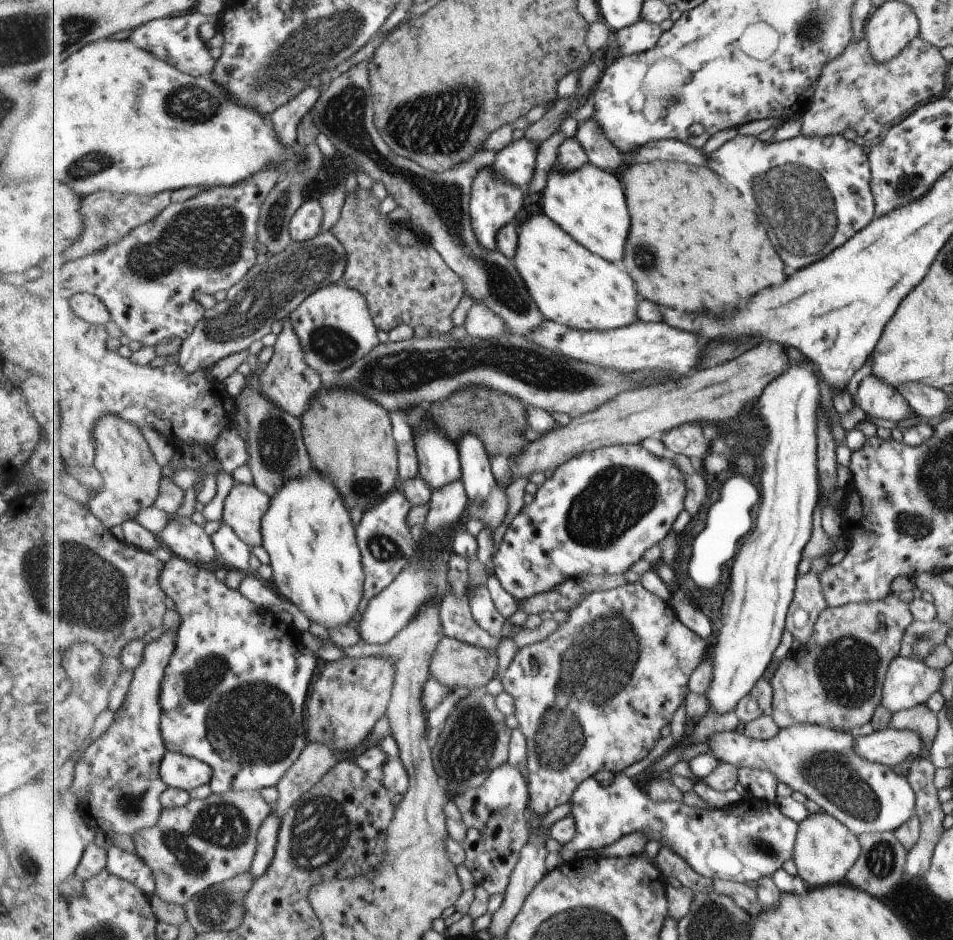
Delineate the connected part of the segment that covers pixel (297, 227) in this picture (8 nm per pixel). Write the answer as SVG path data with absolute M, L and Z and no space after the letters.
M306 199L289 222L293 241L305 242L314 239L323 230L324 210L318 199Z

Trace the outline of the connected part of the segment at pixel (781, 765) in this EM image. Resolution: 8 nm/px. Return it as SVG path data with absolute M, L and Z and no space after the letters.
M801 723L781 729L771 740L751 739L737 732L717 732L707 740L709 754L719 763L728 763L738 770L744 767L769 770L777 777L778 782L790 786L804 794L811 802L815 802L822 812L837 819L855 836L863 833L882 833L893 831L914 814L914 792L911 790L906 777L896 773L889 765L871 762L858 755L854 749L855 731L834 729L827 725Z

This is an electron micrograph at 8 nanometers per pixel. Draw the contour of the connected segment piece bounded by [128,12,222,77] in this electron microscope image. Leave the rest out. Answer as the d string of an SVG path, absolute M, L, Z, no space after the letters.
M198 12L187 15L176 15L153 20L135 28L129 33L128 39L139 48L149 51L164 62L178 68L193 77L211 77L219 59L213 58L209 45L200 36L200 27L203 24L214 24L218 26L222 12L207 16Z

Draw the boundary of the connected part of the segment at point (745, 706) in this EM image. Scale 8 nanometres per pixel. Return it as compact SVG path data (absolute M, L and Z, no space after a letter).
M761 678L751 694L743 698L736 708L738 722L749 723L761 716L773 715L774 688L769 680Z

